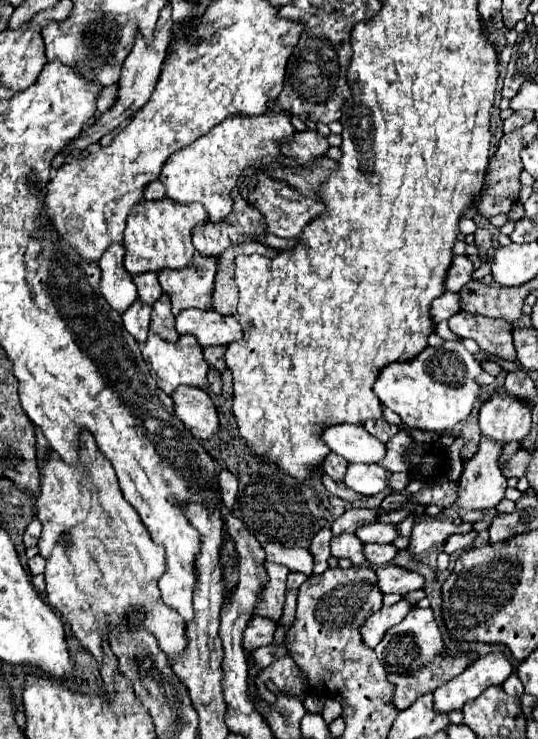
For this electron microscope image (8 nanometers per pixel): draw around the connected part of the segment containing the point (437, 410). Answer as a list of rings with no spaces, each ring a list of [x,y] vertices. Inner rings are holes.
[[[444,341],[440,347],[426,347],[414,361],[386,365],[374,383],[374,393],[392,409],[410,429],[422,431],[444,431],[452,429],[456,423],[464,421],[474,401],[478,401],[480,387],[474,379],[482,373],[480,363],[464,349],[458,341]]]

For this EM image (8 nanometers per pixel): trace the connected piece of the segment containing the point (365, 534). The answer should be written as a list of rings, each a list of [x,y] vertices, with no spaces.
[[[370,523],[358,529],[354,533],[362,543],[392,543],[398,537],[396,525],[382,525],[382,523]]]

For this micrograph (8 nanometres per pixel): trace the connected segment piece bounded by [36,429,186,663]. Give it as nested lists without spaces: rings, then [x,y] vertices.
[[[82,429],[76,465],[64,463],[54,451],[48,451],[44,455],[42,487],[36,499],[36,517],[42,523],[42,537],[38,541],[38,549],[40,555],[46,559],[44,579],[46,579],[48,603],[64,617],[64,621],[70,623],[76,639],[94,655],[98,663],[102,663],[100,635],[108,633],[106,623],[110,621],[112,625],[118,625],[130,613],[138,613],[138,617],[146,615],[140,621],[140,625],[158,639],[160,649],[170,659],[182,655],[182,651],[186,649],[184,621],[182,617],[178,617],[178,613],[174,613],[174,609],[170,609],[162,601],[156,587],[158,577],[164,573],[164,551],[160,545],[156,545],[150,539],[138,513],[122,497],[116,473],[110,461],[106,461],[106,457],[98,453],[94,437],[88,429]]]

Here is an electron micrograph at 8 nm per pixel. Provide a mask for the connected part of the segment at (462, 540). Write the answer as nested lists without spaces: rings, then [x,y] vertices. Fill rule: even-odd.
[[[470,531],[470,533],[456,533],[456,535],[450,535],[448,537],[448,541],[446,541],[446,545],[444,545],[444,551],[448,553],[448,555],[452,555],[454,551],[460,551],[460,549],[464,549],[464,547],[470,547],[472,543],[474,543],[474,539],[476,539],[476,531]]]

